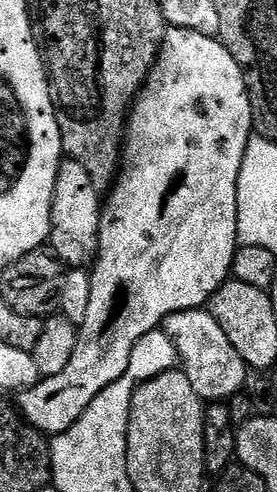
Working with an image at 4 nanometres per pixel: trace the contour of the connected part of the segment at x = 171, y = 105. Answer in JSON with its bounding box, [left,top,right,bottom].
[18,27,253,438]

